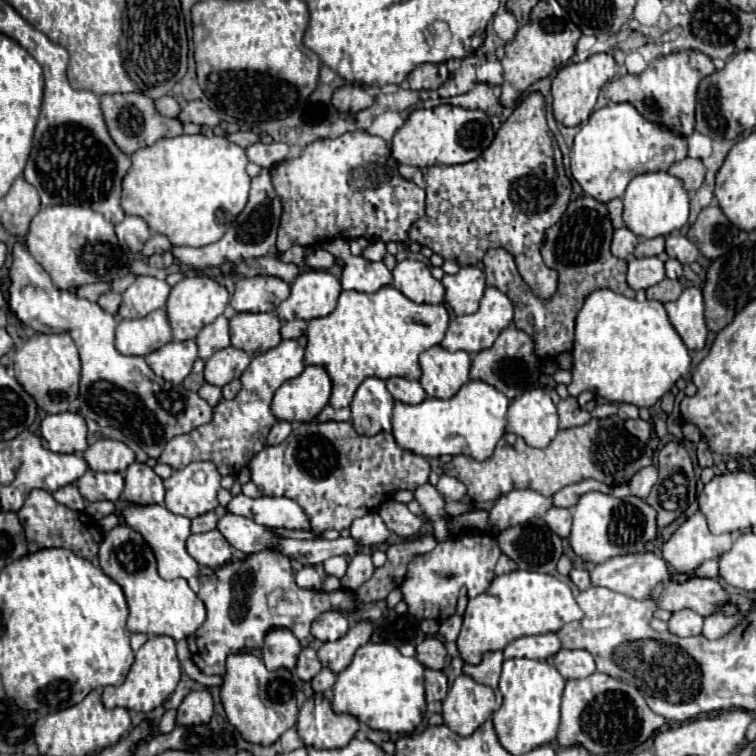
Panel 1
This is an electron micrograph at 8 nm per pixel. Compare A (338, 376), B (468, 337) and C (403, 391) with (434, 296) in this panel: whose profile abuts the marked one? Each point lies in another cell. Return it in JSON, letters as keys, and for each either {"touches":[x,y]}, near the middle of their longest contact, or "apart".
{"A":{"touches":[412,299]},"B":"apart","C":"apart"}

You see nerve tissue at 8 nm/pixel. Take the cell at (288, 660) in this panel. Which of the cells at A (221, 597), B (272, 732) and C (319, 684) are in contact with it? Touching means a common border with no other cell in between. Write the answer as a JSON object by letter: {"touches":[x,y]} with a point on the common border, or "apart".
{"A":{"touches":[282,627]},"B":{"touches":[275,668]},"C":"apart"}

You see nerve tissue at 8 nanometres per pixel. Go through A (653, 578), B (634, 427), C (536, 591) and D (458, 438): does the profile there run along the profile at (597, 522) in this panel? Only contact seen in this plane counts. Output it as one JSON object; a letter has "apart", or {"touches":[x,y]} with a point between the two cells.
{"A":{"touches":[619,555]},"B":"apart","C":"apart","D":"apart"}

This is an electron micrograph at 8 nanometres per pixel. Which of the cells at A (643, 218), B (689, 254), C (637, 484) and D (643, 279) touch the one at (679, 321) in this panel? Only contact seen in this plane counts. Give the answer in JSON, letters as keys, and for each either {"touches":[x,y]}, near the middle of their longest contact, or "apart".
{"A":"apart","B":"apart","C":"apart","D":"apart"}

